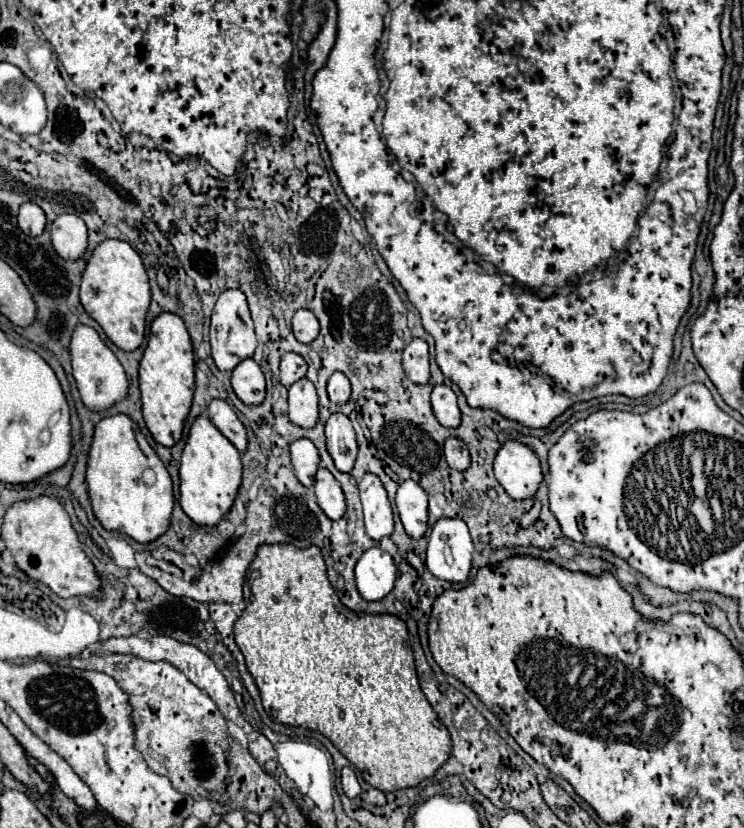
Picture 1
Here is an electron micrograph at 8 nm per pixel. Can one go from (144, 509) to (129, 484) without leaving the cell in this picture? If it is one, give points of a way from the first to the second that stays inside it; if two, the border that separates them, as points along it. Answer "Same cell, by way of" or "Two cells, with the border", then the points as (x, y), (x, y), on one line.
Same cell, by way of (134, 499)

